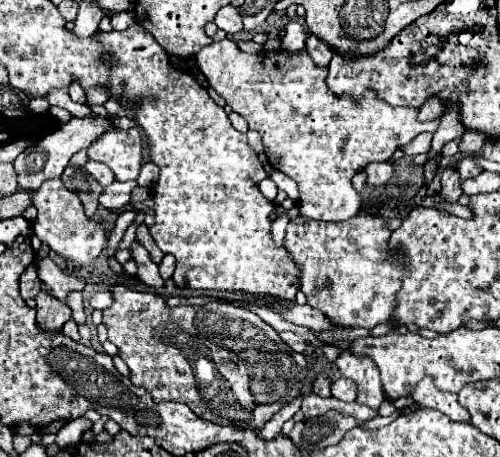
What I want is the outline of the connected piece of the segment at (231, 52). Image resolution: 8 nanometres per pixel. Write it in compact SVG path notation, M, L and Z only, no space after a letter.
M225 38L223 42L213 42L205 46L197 54L197 64L205 74L209 86L215 88L215 92L227 100L233 112L247 120L251 130L261 134L265 154L271 166L297 182L299 212L305 218L323 222L339 222L345 218L353 218L361 210L361 200L357 198L357 192L351 184L353 174L363 170L369 162L391 160L395 150L409 144L415 136L419 136L421 132L433 134L439 128L439 118L431 122L419 122L419 110L389 106L373 90L367 90L359 100L353 100L347 94L333 94L327 88L327 68L317 66L305 48L297 52L261 50L257 54L247 54L241 52L233 40Z

